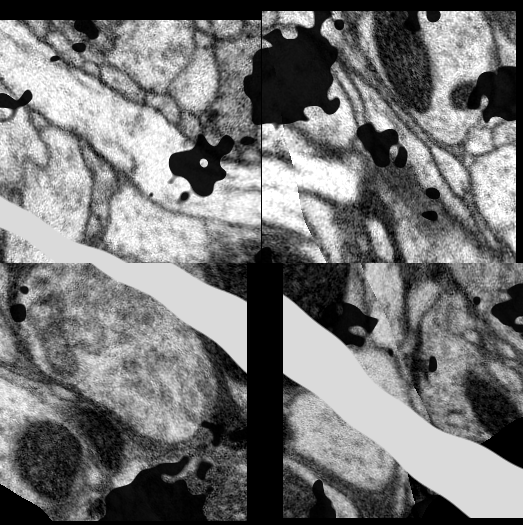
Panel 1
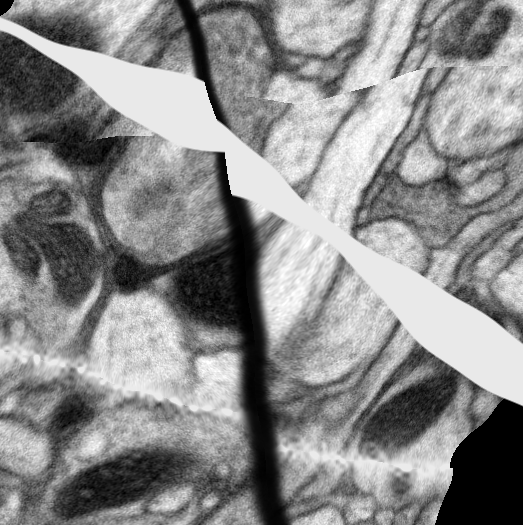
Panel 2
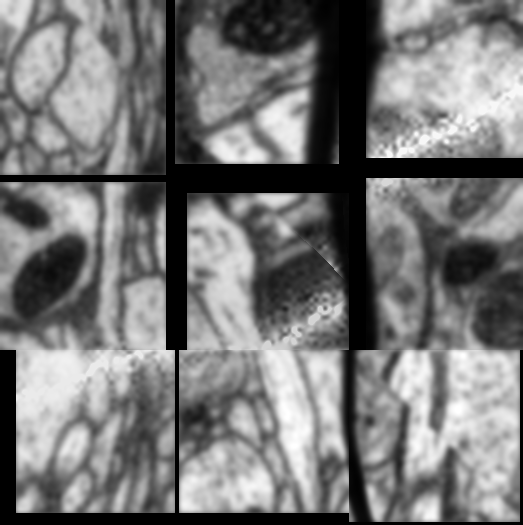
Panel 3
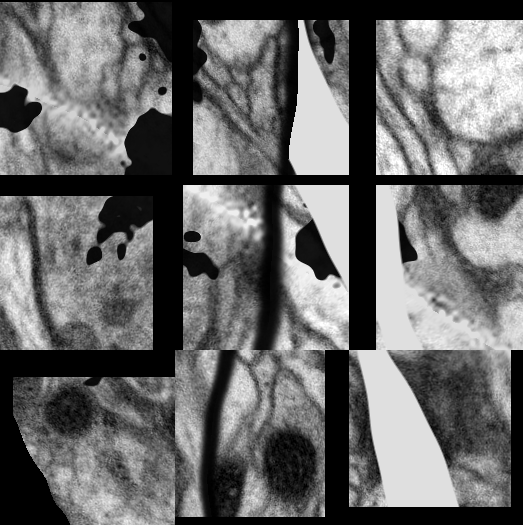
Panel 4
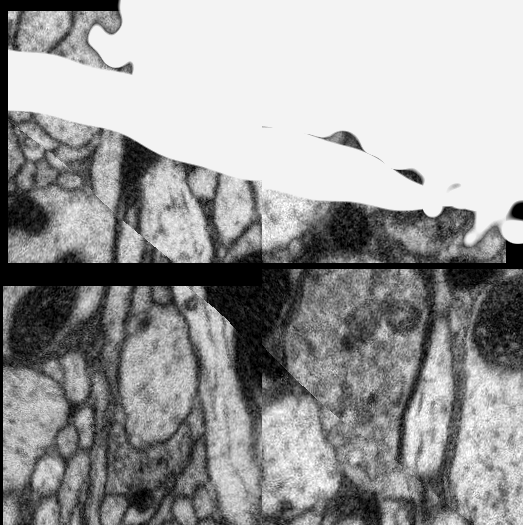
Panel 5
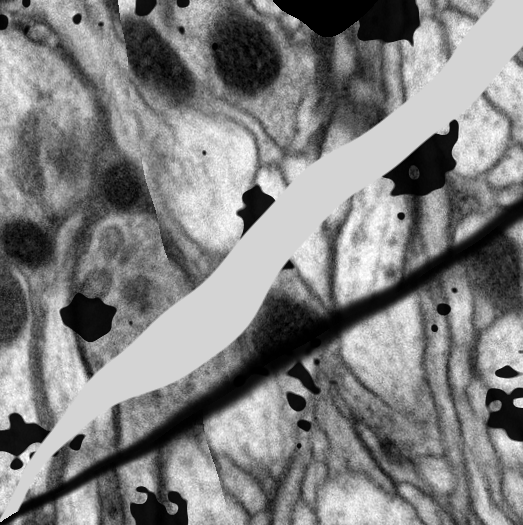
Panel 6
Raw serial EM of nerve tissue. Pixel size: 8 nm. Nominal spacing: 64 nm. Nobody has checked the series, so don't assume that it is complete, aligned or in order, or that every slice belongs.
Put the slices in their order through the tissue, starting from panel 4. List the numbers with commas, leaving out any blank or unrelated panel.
4, 6, 5, 3, 2, 1

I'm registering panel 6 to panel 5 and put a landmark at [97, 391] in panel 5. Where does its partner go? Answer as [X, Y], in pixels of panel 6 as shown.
[442, 346]

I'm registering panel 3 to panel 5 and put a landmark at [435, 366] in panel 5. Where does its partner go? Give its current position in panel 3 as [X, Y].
[432, 345]

